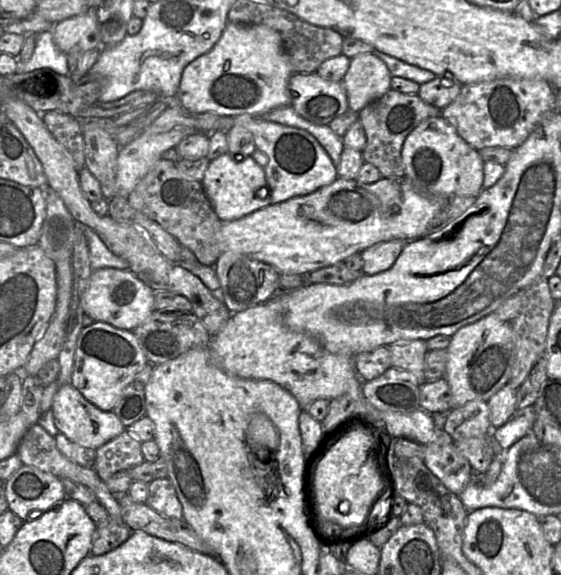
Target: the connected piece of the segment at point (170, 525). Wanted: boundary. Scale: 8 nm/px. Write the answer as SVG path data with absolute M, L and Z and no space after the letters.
M128 494L118 496L124 523L132 531L143 531L194 551L217 557L215 550L183 519L167 518L146 503L133 502Z

